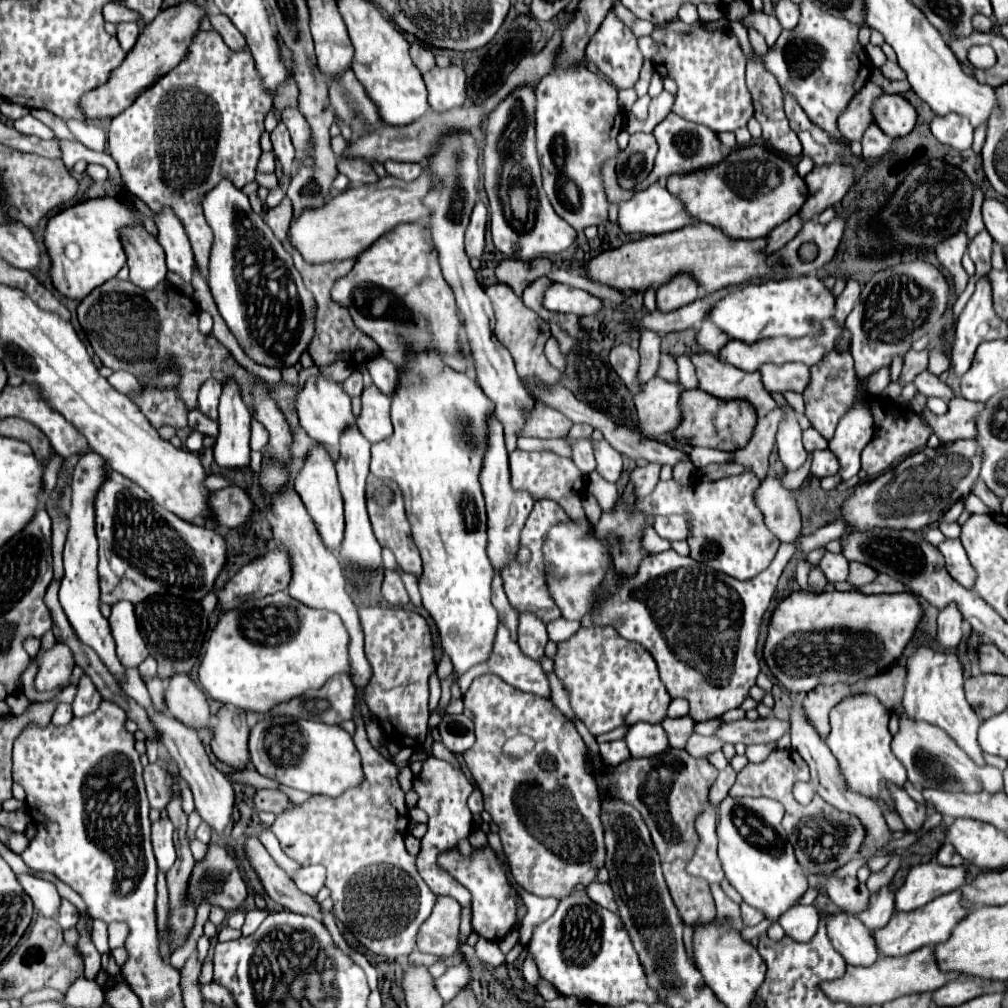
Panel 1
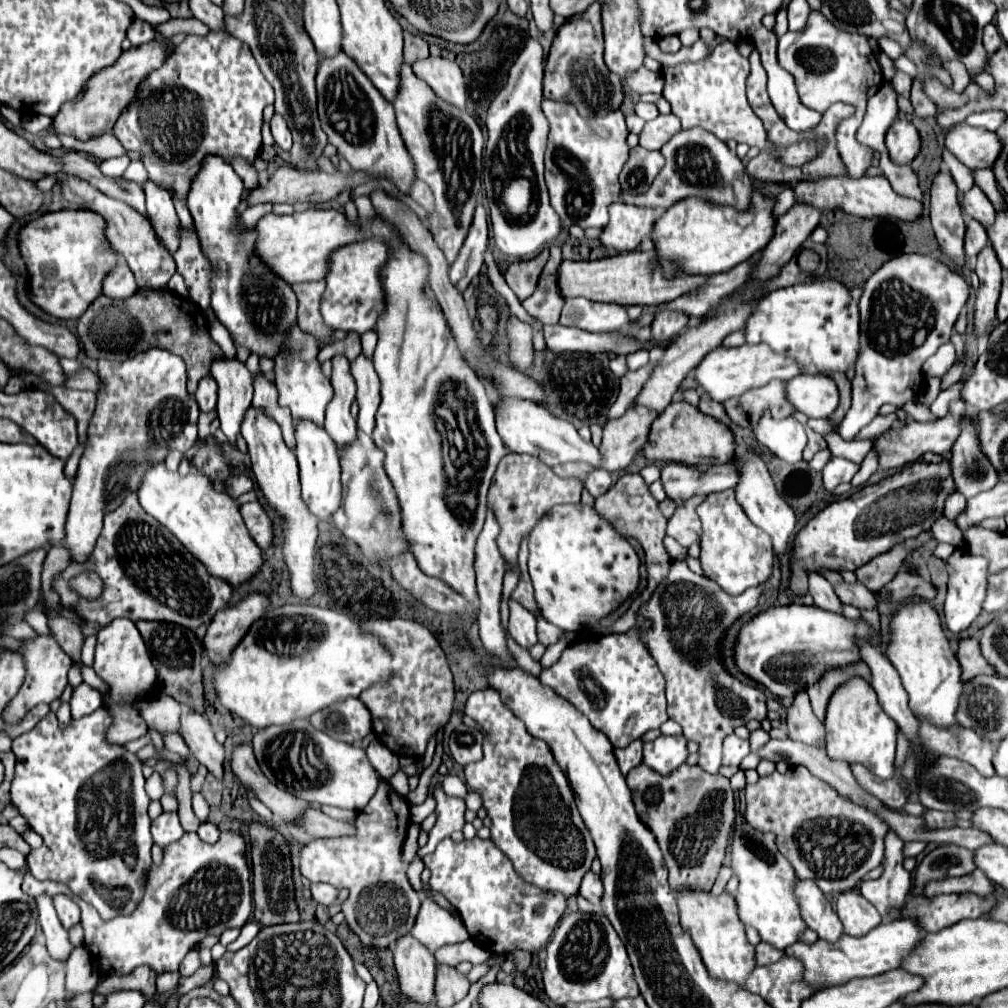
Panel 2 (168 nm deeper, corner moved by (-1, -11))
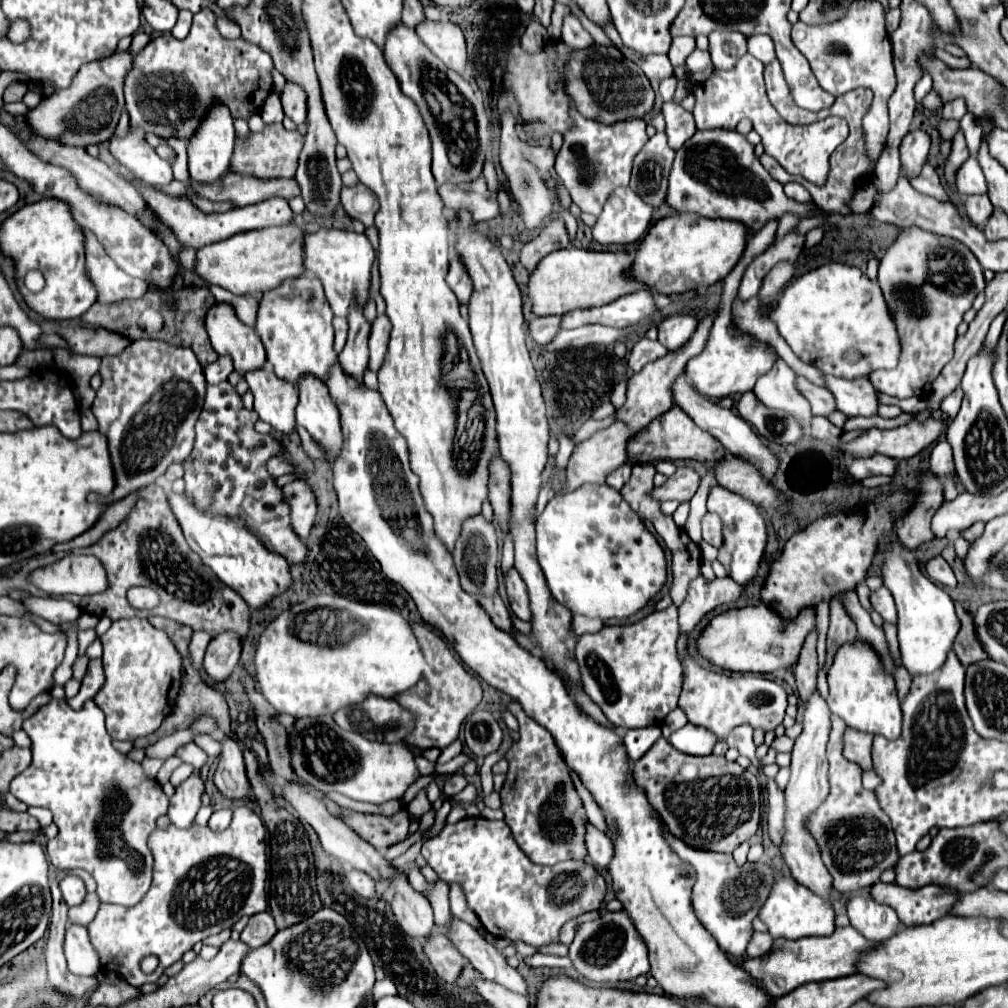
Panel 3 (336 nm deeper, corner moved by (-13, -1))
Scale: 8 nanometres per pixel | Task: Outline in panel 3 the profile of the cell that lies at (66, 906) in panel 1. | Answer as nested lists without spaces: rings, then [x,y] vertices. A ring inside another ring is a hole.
[[[67,876],[61,880],[61,892],[63,892],[63,898],[67,902],[67,906],[79,906],[83,900],[85,900],[85,884],[81,878],[77,876]]]

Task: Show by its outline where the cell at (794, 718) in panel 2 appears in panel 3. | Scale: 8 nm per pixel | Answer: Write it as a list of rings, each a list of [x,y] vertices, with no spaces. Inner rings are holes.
[[[807,636],[807,644],[803,646],[803,660],[799,660],[799,664],[795,664],[795,668],[793,668],[797,692],[803,702],[807,702],[817,688],[819,664],[817,664],[815,644],[817,644],[817,636]]]

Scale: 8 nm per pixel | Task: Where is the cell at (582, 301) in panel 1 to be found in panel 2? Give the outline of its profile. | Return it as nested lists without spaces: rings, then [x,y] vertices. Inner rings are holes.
[[[585,298],[567,300],[559,318],[563,326],[577,326],[587,332],[623,330],[629,324],[627,308],[619,304],[599,304]]]

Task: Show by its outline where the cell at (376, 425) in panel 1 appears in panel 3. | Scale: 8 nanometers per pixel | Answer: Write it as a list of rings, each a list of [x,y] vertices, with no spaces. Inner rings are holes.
[[[377,316],[369,336],[369,352],[371,352],[369,370],[371,372],[379,372],[385,362],[385,356],[389,350],[389,330],[391,330],[391,322],[387,320],[387,316]]]

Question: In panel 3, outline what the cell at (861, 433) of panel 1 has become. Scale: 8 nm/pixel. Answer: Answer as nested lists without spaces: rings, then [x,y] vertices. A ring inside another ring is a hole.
[[[905,228],[881,258],[879,286],[897,326],[901,356],[897,368],[875,370],[869,374],[869,380],[875,390],[887,392],[895,398],[927,398],[931,394],[931,384],[953,356],[953,342],[957,338],[957,326],[961,324],[963,314],[971,308],[975,296],[985,288],[983,268],[975,256],[971,256],[971,250],[957,244],[957,240],[935,236],[931,232],[923,232],[921,228]],[[935,262],[939,262],[939,268],[949,272],[941,272],[945,274],[943,284],[933,282],[933,276],[939,274],[939,270],[935,272]],[[957,270],[965,272],[965,280],[963,272]]]

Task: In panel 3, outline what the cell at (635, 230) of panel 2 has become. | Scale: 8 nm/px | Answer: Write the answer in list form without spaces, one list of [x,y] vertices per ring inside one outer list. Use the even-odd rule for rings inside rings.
[[[615,188],[593,226],[593,238],[601,244],[631,244],[643,240],[651,226],[653,210],[631,188]]]

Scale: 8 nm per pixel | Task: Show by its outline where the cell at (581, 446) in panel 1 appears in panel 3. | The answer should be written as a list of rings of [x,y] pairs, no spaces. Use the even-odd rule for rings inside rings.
[[[623,464],[623,466],[619,466],[615,472],[607,474],[607,484],[609,484],[611,488],[619,490],[619,488],[629,480],[629,476],[631,476],[631,464]]]

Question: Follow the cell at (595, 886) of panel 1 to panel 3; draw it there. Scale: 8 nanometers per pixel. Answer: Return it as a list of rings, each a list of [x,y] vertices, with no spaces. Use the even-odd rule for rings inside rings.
[[[595,826],[587,828],[587,850],[589,860],[595,868],[607,868],[613,858],[613,844],[607,834],[599,832]]]

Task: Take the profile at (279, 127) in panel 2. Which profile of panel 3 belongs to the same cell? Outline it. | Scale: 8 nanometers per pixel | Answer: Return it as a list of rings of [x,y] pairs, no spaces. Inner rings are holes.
[[[285,84],[285,90],[281,94],[281,104],[283,104],[285,116],[289,116],[297,126],[305,124],[307,104],[301,88],[295,88],[295,84]]]

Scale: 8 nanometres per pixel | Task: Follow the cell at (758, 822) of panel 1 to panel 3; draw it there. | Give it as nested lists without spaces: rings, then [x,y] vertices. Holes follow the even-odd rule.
[[[785,872],[775,874],[775,882],[771,886],[767,902],[759,912],[759,918],[769,926],[769,934],[773,938],[785,938],[785,940],[797,940],[805,936],[829,936],[835,930],[833,908],[827,908],[827,904],[823,904],[819,896],[811,896],[807,888],[797,884]]]

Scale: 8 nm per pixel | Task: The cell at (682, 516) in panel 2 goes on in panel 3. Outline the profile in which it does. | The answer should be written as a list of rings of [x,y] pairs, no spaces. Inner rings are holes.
[[[707,512],[707,514],[701,518],[701,530],[703,530],[703,540],[705,540],[705,542],[709,542],[709,544],[713,544],[713,546],[719,546],[719,544],[723,542],[719,516]]]

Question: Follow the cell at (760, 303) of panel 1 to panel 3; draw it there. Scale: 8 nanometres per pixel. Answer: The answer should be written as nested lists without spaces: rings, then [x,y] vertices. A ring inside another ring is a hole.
[[[825,264],[793,278],[781,290],[771,320],[791,350],[825,374],[859,378],[875,368],[895,368],[899,358],[895,324],[891,324],[881,288],[847,264]]]

